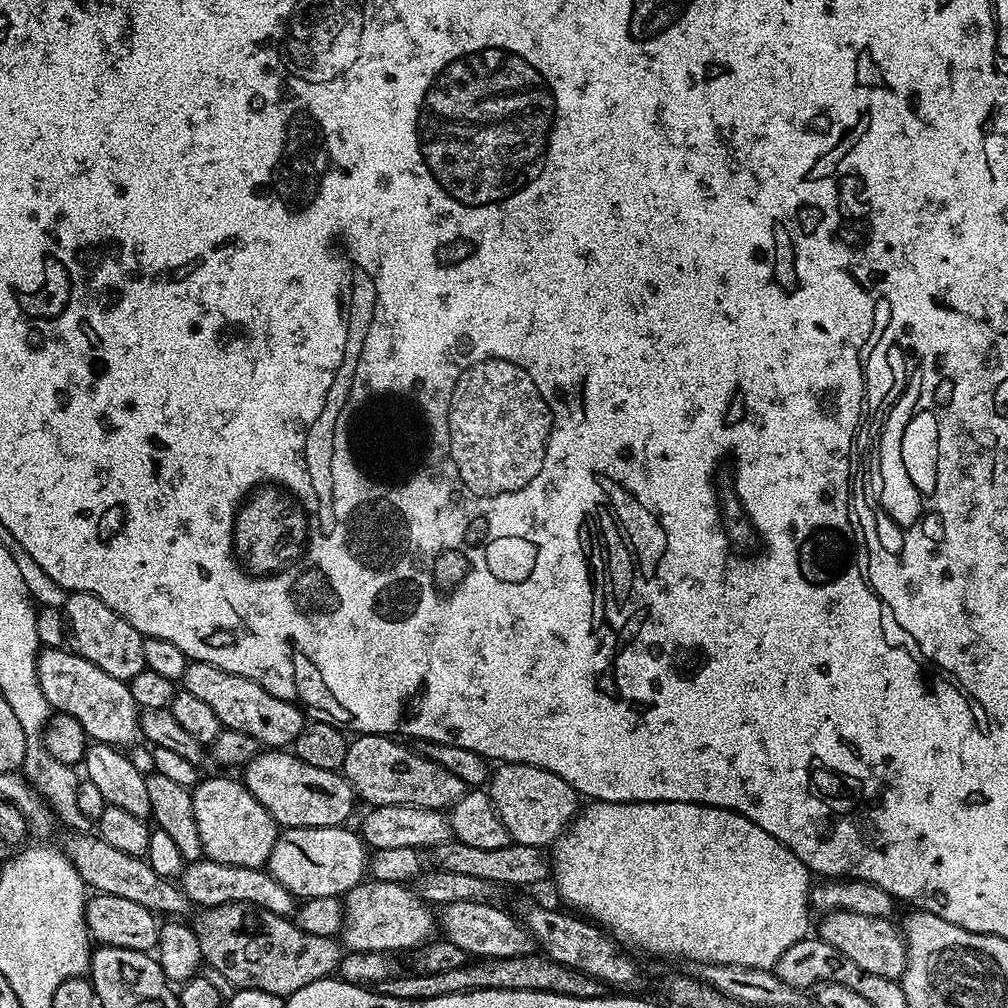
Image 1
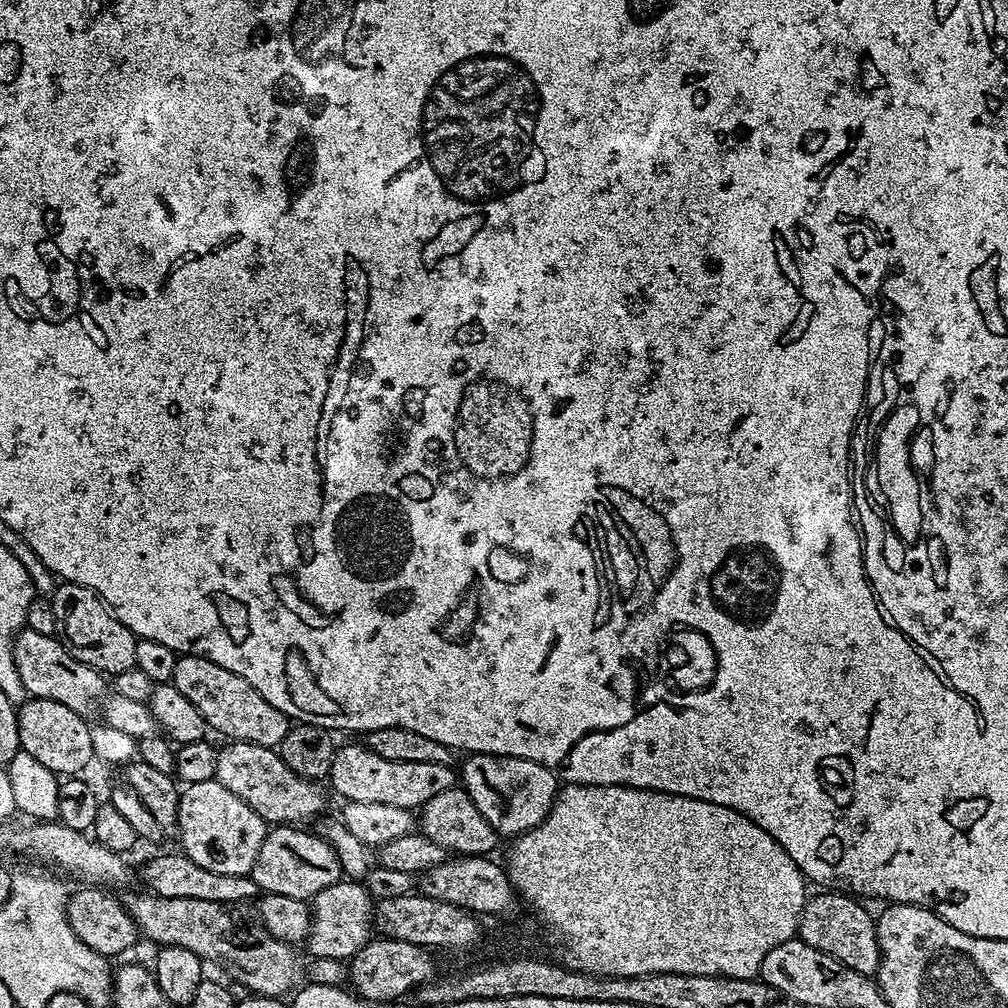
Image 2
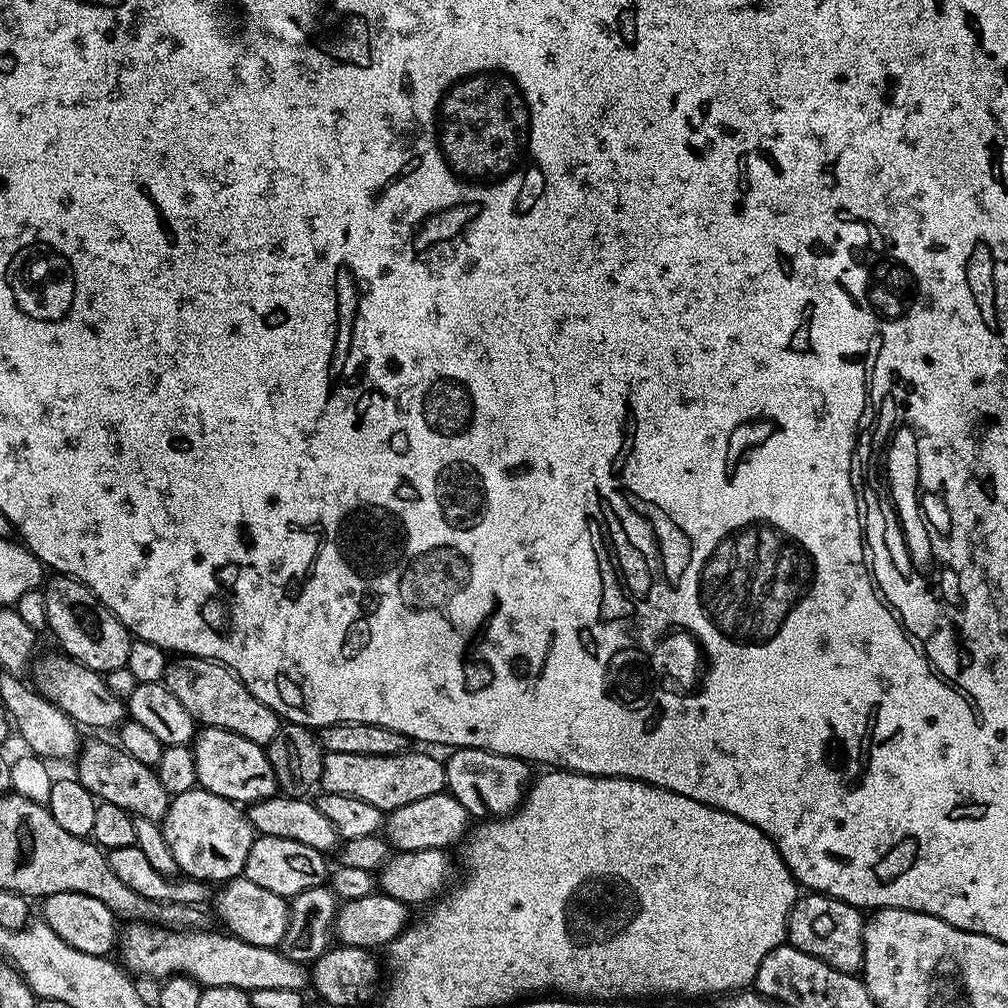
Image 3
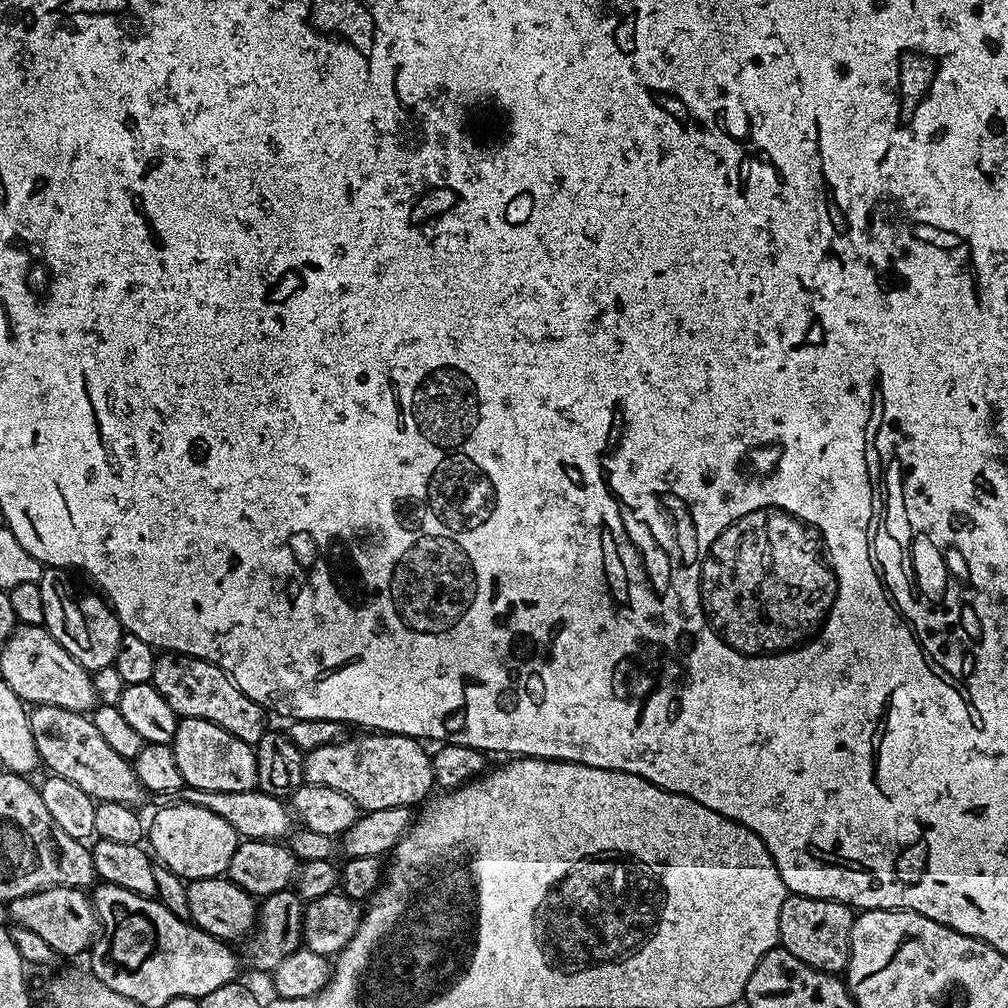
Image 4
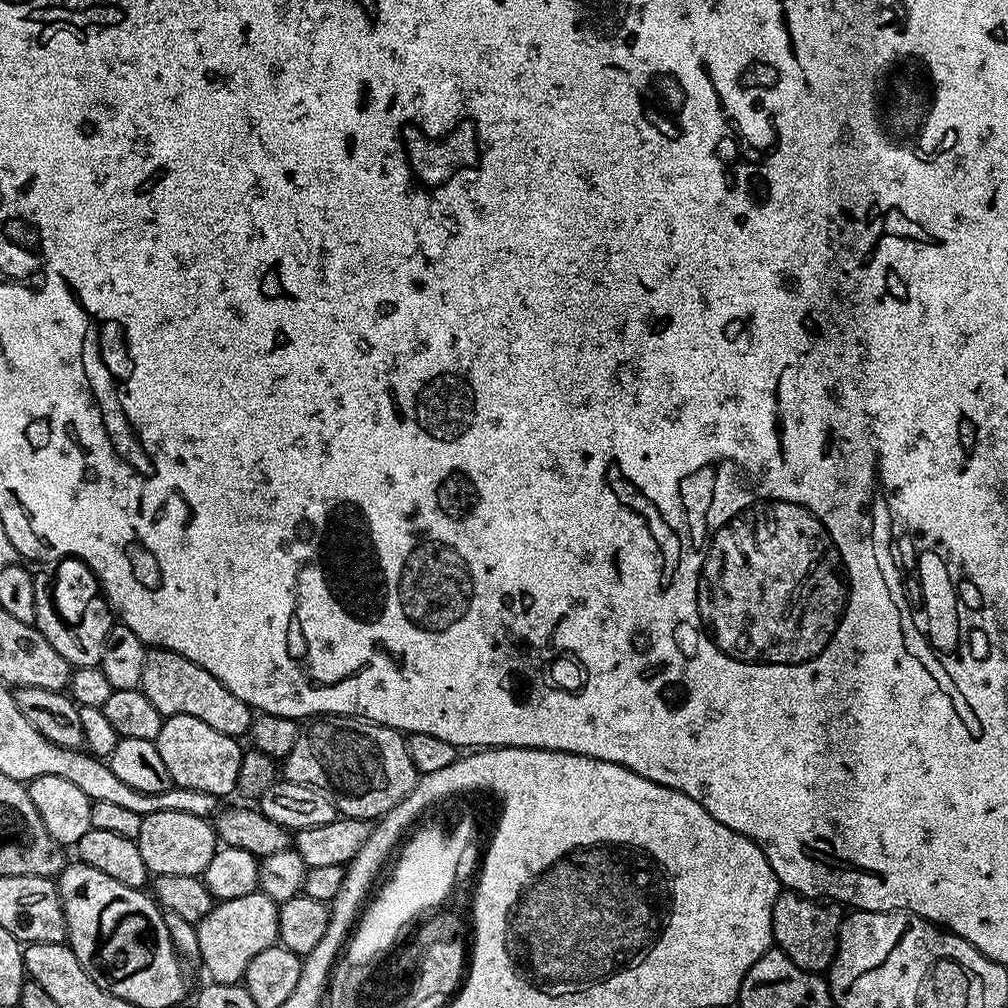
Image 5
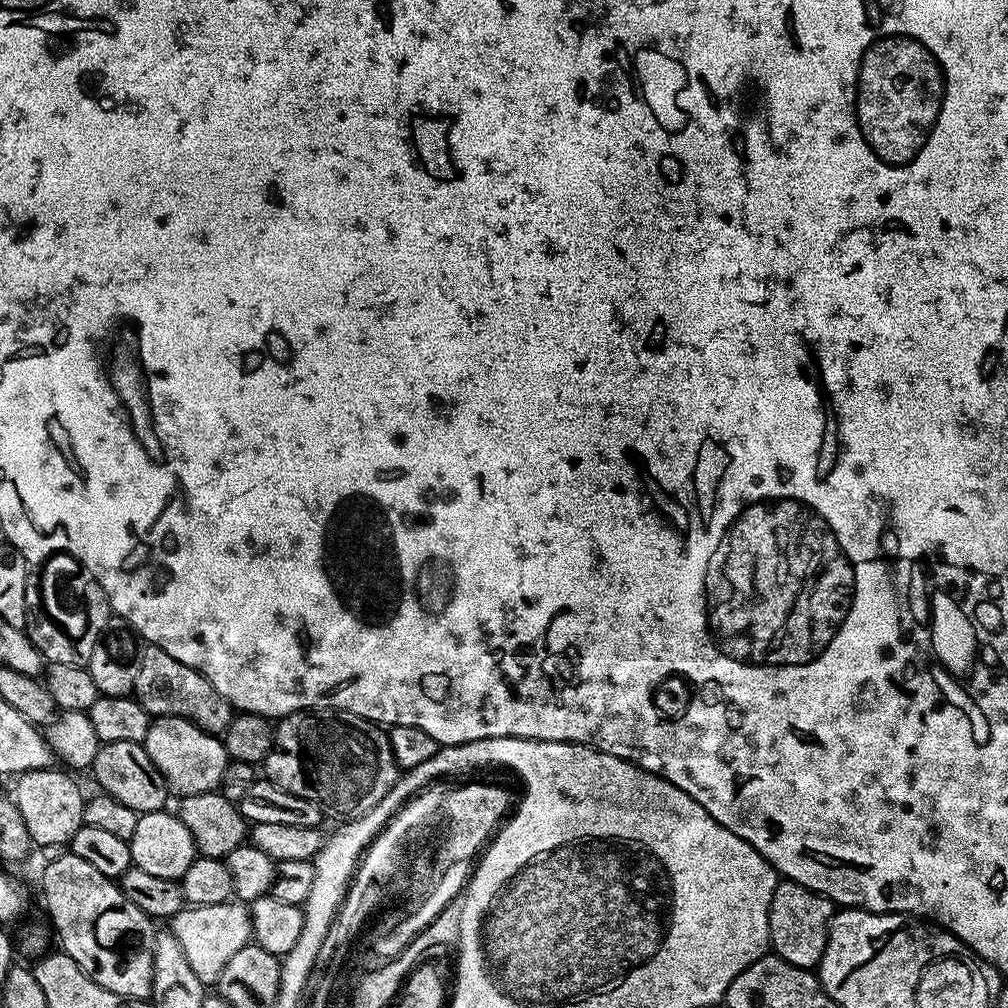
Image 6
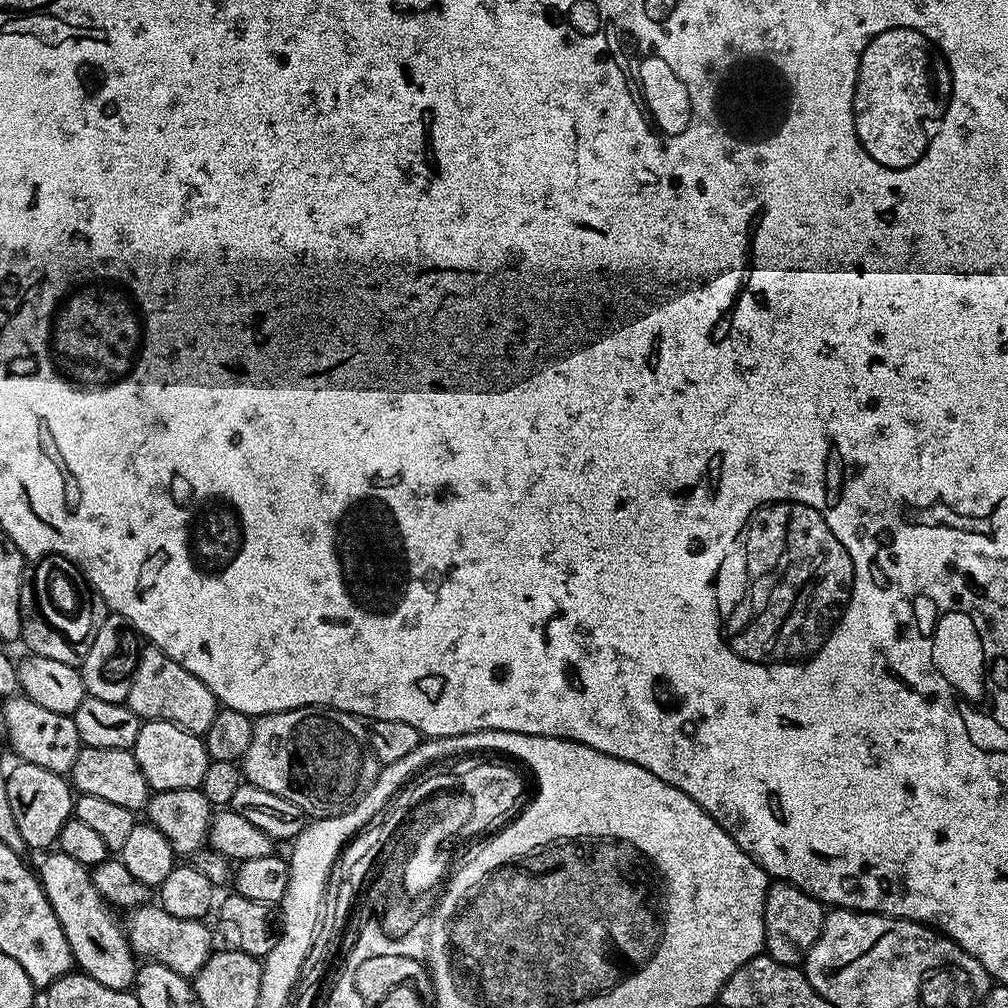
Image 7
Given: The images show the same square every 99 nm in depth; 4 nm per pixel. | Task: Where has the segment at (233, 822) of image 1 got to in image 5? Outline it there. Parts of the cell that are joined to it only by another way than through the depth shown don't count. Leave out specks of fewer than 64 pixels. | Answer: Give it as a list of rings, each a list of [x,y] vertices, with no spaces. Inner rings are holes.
[[[155,812],[144,817],[142,830],[136,839],[138,850],[142,850],[142,862],[146,862],[149,873],[165,876],[166,874],[186,874],[200,876],[210,866],[210,858],[214,858],[218,847],[215,827],[205,817],[181,812]]]

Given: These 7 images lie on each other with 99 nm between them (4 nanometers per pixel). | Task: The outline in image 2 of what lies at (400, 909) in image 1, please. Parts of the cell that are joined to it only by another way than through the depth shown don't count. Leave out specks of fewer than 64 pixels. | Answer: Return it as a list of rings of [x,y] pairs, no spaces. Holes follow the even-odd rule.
[[[341,878],[337,884],[326,886],[310,901],[312,930],[306,941],[307,955],[312,958],[334,958],[351,961],[352,956],[362,950],[374,936],[374,899],[363,883]]]

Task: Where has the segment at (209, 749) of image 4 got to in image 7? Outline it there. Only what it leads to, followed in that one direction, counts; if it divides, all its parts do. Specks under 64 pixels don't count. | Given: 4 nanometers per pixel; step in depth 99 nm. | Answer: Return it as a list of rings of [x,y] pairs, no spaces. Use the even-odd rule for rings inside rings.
[[[145,719],[138,730],[136,745],[131,749],[146,778],[149,789],[157,792],[199,788],[210,763],[203,739],[169,720]]]

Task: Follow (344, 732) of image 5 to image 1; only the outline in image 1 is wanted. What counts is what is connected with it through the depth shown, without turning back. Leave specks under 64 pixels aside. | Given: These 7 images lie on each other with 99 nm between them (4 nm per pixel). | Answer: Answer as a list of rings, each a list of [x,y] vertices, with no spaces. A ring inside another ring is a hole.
[[[360,734],[349,743],[342,775],[348,779],[353,793],[365,800],[365,805],[390,806],[391,804],[413,804],[419,808],[447,809],[463,798],[466,785],[462,778],[442,770],[438,762],[421,756],[408,748],[407,743],[388,734]]]

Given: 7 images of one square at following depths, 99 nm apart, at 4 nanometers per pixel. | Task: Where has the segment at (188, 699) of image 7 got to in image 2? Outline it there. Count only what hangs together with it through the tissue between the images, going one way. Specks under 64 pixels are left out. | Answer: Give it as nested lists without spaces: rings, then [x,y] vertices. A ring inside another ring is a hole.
[[[181,655],[177,657],[174,683],[179,693],[185,695],[190,702],[193,702],[195,709],[202,714],[205,725],[211,731],[213,728],[214,731],[228,736],[224,738],[229,741],[241,740],[247,744],[257,744],[263,748],[279,749],[282,738],[286,738],[290,727],[288,716],[282,714],[282,710],[278,710],[278,706],[270,706],[270,702],[266,702],[266,698],[262,698],[262,694],[258,694],[258,690],[254,690],[254,686],[250,686],[250,682],[246,682],[246,678],[242,678],[238,674],[210,662],[204,656]]]

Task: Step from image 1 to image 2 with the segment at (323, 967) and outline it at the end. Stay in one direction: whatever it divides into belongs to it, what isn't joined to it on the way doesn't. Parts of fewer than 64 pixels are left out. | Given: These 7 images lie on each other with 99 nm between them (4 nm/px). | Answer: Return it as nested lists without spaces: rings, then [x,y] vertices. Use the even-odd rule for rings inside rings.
[[[144,890],[144,893],[127,892],[122,896],[124,909],[128,911],[130,918],[134,918],[137,933],[143,939],[145,936],[146,939],[153,940],[153,945],[182,946],[186,950],[194,950],[201,961],[229,968],[236,975],[237,982],[248,988],[244,990],[258,996],[284,998],[305,983],[306,960],[301,949],[274,938],[274,934],[270,934],[270,930],[266,930],[266,926],[258,918],[251,903],[166,898],[157,896],[151,890]]]

